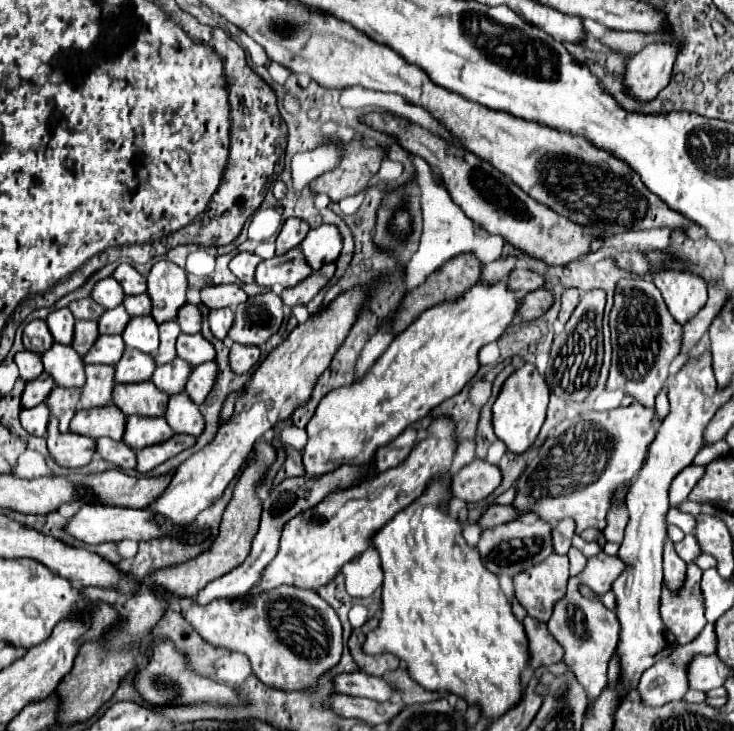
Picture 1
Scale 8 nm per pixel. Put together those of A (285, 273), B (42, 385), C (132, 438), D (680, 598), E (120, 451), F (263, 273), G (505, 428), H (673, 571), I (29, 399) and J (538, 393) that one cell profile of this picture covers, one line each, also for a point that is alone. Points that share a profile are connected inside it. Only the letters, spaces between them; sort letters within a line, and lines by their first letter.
A F
B I
C
D
E
G J
H

